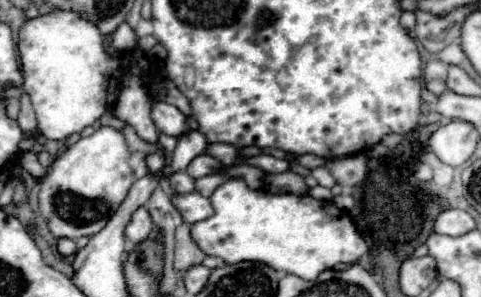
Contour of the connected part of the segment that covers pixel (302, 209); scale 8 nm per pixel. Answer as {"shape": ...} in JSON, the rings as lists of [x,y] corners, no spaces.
{"shape":[[[226,180],[210,196],[214,216],[192,226],[192,238],[202,246],[204,254],[220,256],[230,262],[264,262],[274,270],[296,274],[304,280],[316,280],[320,272],[336,264],[354,264],[364,254],[364,240],[360,238],[348,214],[334,216],[326,210],[340,210],[332,202],[314,200],[310,196],[270,194],[264,190],[250,190],[242,180]]]}

